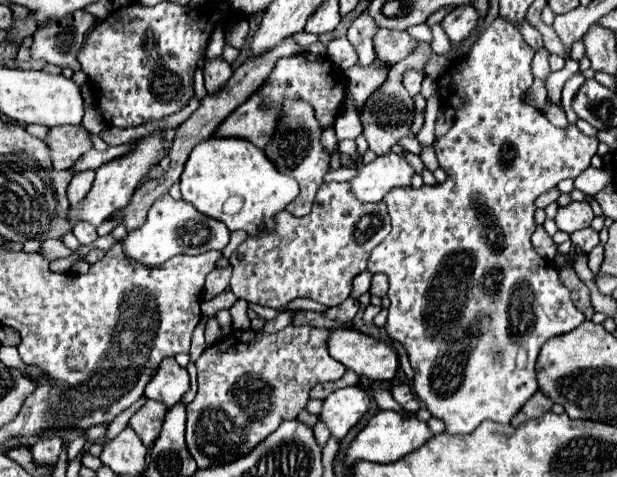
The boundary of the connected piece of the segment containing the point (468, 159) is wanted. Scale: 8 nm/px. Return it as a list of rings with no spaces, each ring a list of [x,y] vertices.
[[[498,16],[482,34],[480,38],[472,44],[464,64],[458,70],[450,70],[444,76],[440,76],[436,80],[438,92],[442,96],[442,104],[450,106],[454,110],[454,124],[452,128],[436,140],[436,156],[438,162],[442,166],[442,170],[448,174],[446,182],[436,184],[436,186],[422,186],[422,188],[392,188],[392,192],[388,192],[388,196],[384,196],[384,204],[388,208],[388,214],[392,218],[392,232],[372,250],[370,258],[368,258],[368,270],[374,274],[372,276],[372,284],[370,284],[370,294],[376,294],[380,298],[386,296],[390,298],[390,308],[388,308],[388,320],[386,320],[386,334],[390,340],[398,342],[408,358],[410,364],[414,368],[414,390],[416,396],[426,404],[426,408],[430,410],[430,414],[434,418],[440,418],[446,424],[446,432],[448,434],[470,434],[474,432],[484,420],[494,420],[494,422],[502,422],[508,424],[512,420],[512,416],[524,406],[524,402],[538,390],[536,384],[536,358],[538,352],[542,348],[542,344],[558,334],[566,334],[570,330],[574,330],[576,326],[580,326],[584,322],[584,314],[580,310],[576,310],[576,306],[570,300],[570,292],[568,288],[562,286],[560,278],[558,278],[558,270],[556,266],[552,266],[550,260],[544,260],[542,256],[538,256],[530,244],[530,236],[536,230],[536,222],[534,222],[534,200],[542,194],[548,192],[550,188],[554,188],[560,180],[564,178],[576,178],[582,170],[586,170],[590,166],[590,158],[596,154],[598,148],[598,138],[590,138],[584,136],[576,124],[570,124],[568,128],[556,128],[548,122],[548,118],[534,108],[532,104],[526,104],[524,96],[528,94],[534,76],[532,76],[532,58],[534,58],[536,50],[532,46],[526,44],[526,40],[522,38],[522,34],[516,30],[516,26],[508,24],[508,20],[504,20],[502,16]]]

